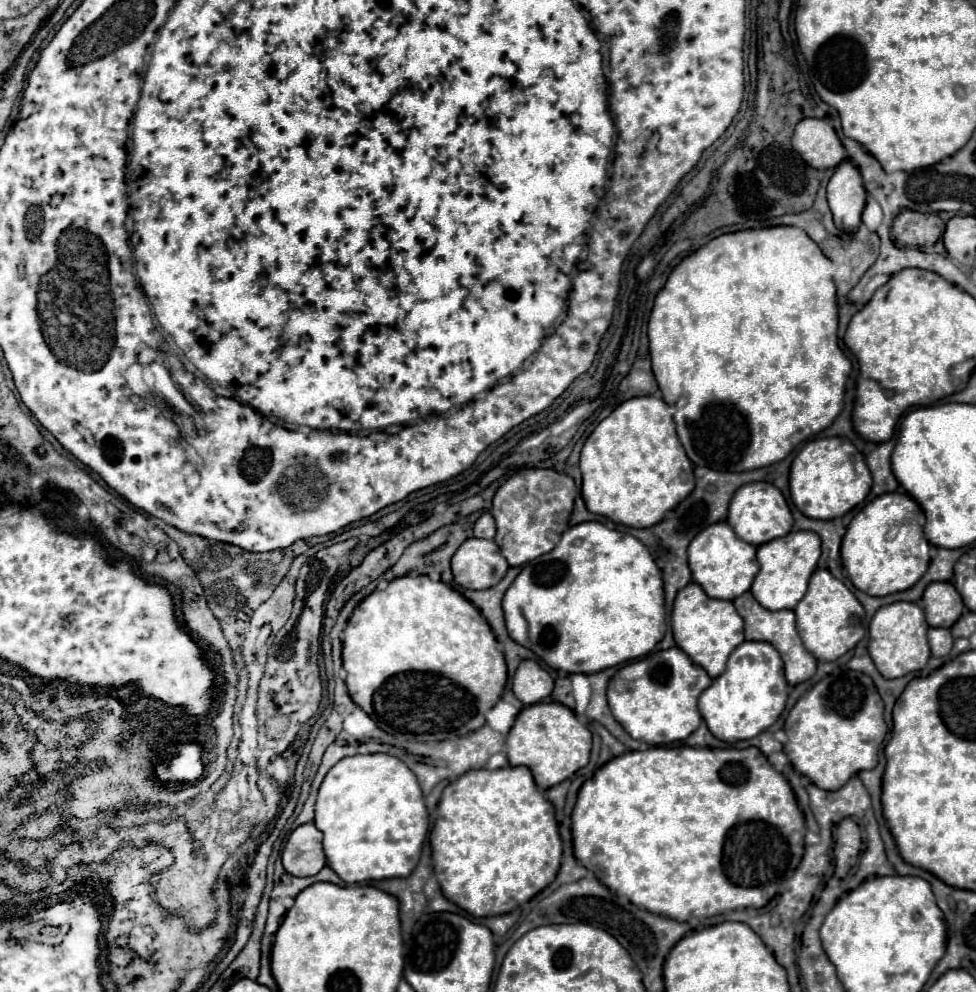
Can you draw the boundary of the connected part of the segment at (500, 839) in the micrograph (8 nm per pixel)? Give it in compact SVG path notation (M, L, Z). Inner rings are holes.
M508 766L508 768L500 768L500 770L486 770L486 768L468 770L458 780L450 782L442 792L442 798L440 798L440 804L436 810L436 822L434 822L432 832L430 832L430 848L432 848L434 876L436 876L442 892L444 892L444 896L475 918L498 916L512 912L518 904L524 904L530 898L534 898L538 892L542 892L556 878L556 872L560 868L560 856L562 856L562 840L560 840L558 826L556 826L554 806L542 794L542 790L536 786L536 782L534 782L534 778L526 766Z

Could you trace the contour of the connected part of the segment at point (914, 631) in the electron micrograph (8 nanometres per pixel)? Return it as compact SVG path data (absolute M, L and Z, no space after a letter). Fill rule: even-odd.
M892 602L888 606L882 606L870 622L868 644L868 653L872 656L878 672L884 678L900 678L908 672L922 670L930 658L926 632L928 624L924 620L924 610L916 602Z

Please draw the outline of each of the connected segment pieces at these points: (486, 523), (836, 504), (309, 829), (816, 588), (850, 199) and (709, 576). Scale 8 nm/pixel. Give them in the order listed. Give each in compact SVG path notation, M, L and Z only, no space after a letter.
M484 512L474 524L474 536L476 538L494 538L494 534L496 534L494 518L490 512Z
M842 436L810 440L794 458L790 468L790 496L796 508L818 520L834 520L864 502L872 486L870 470L858 448Z
M314 824L298 826L282 852L282 864L292 876L314 876L326 866L322 832Z
M816 570L808 582L806 596L794 608L796 628L816 660L836 660L858 644L864 636L864 608L844 582L834 578L828 570Z
M850 160L836 166L828 182L828 204L834 214L834 224L840 230L854 232L858 228L866 204L866 190L858 168Z
M716 522L708 526L688 546L688 564L692 570L692 580L704 588L710 598L734 600L746 590L750 590L752 580L758 572L756 562L756 546L742 542L734 530L730 530L728 522Z

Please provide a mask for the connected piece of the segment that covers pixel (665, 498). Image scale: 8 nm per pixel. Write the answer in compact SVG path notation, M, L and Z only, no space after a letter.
M636 396L622 402L608 418L604 418L584 442L580 454L582 496L592 514L610 518L616 524L630 528L650 528L658 524L668 510L678 506L690 490L694 490L694 466L688 460L674 428L674 406L668 406L656 396Z

